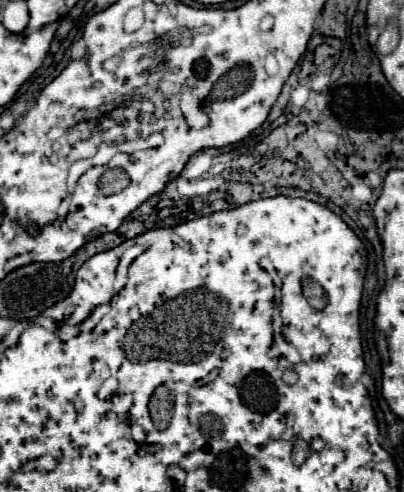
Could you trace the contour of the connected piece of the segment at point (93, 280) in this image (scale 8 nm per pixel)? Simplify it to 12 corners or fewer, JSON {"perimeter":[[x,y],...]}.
{"perimeter":[[142,236],[82,264],[68,298],[43,313],[82,320],[116,294],[116,270]]}

